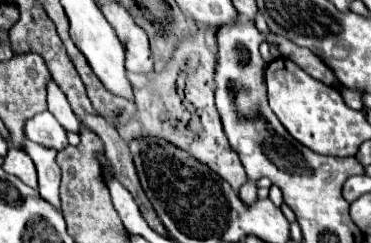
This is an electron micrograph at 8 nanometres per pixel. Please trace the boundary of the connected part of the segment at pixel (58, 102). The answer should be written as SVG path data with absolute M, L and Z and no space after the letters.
M50 79L46 85L48 91L48 111L56 117L56 121L66 129L66 131L78 131L80 129L80 121L74 115L74 111L70 109L70 103L66 99L66 95L60 91L60 87Z

